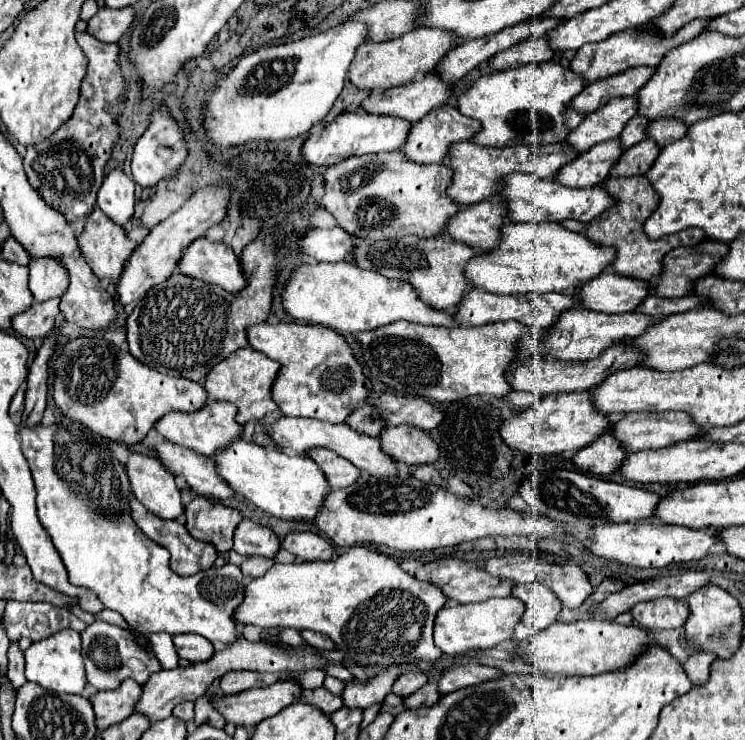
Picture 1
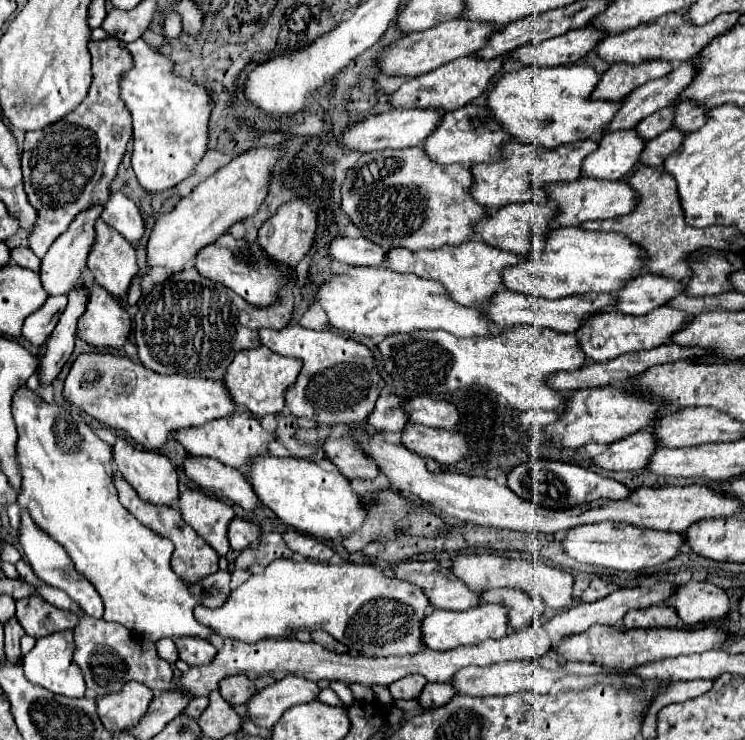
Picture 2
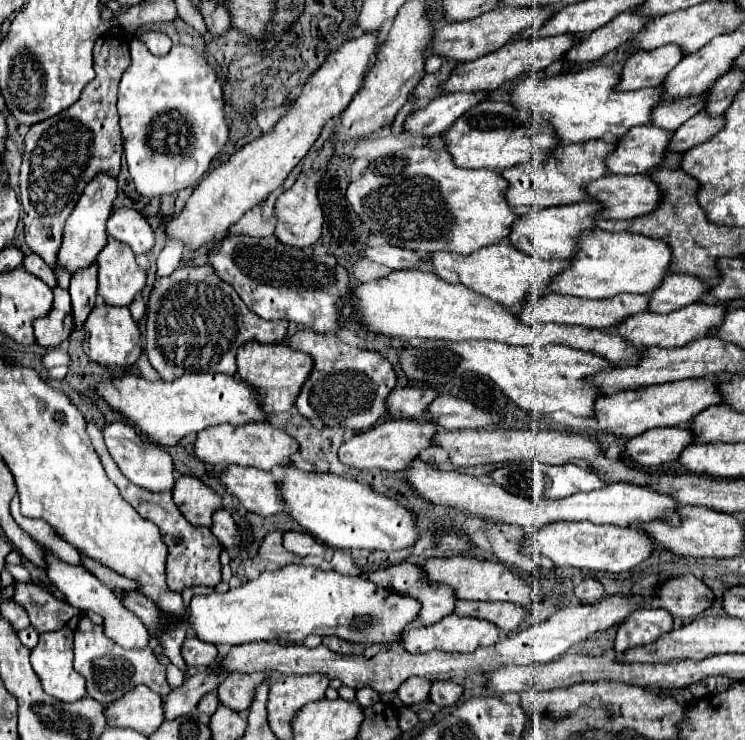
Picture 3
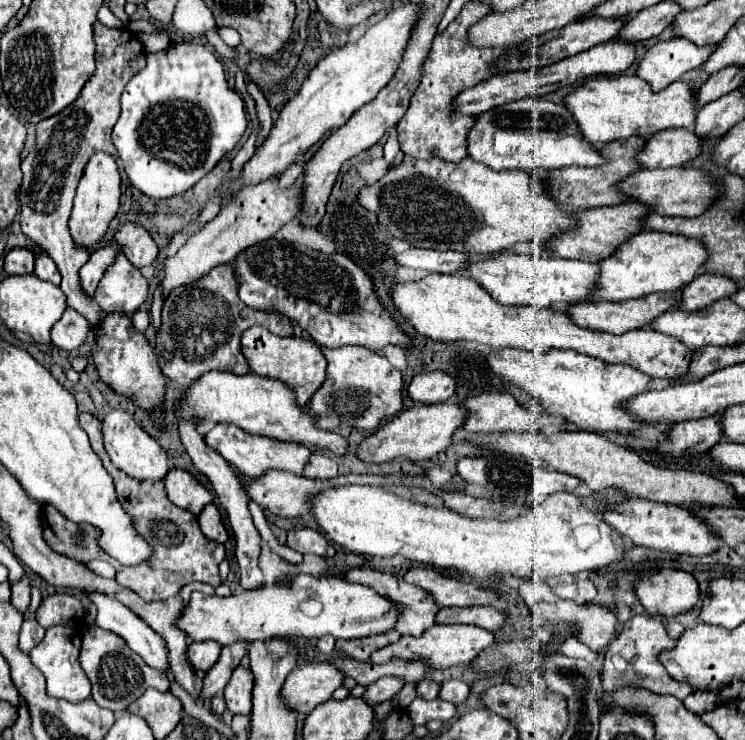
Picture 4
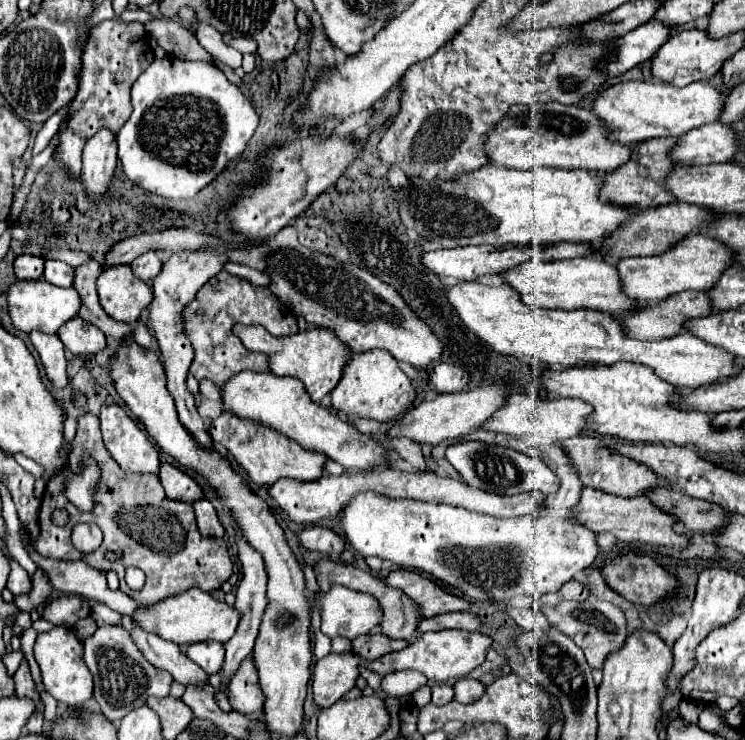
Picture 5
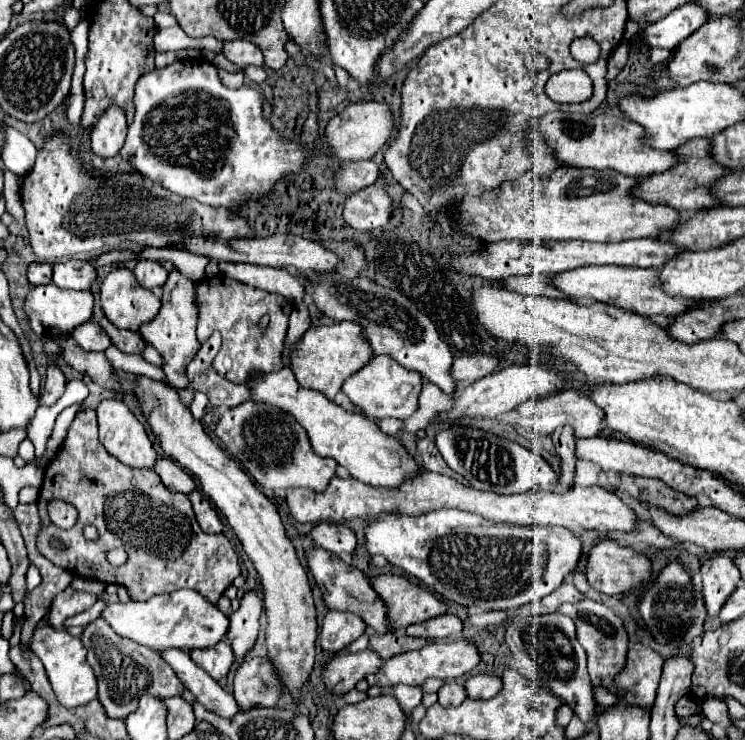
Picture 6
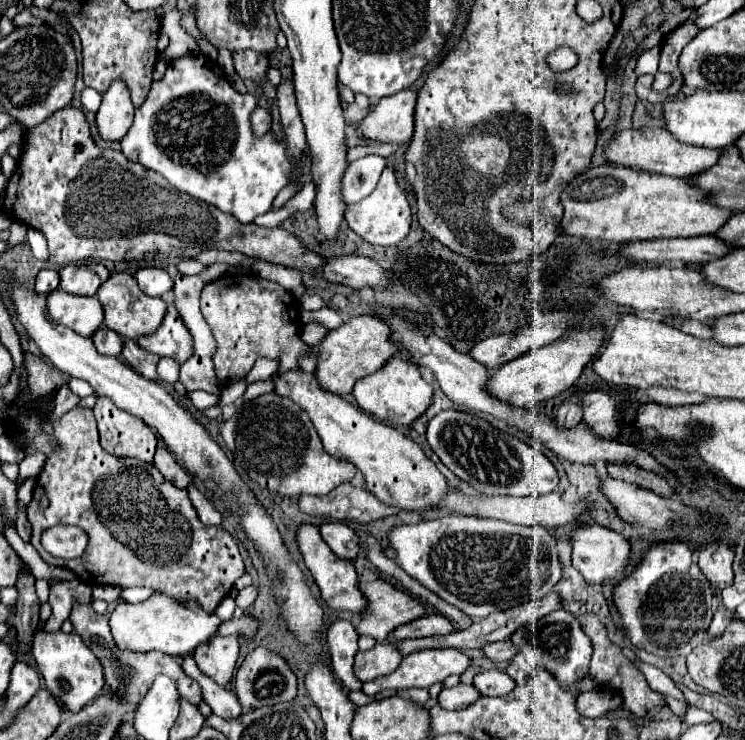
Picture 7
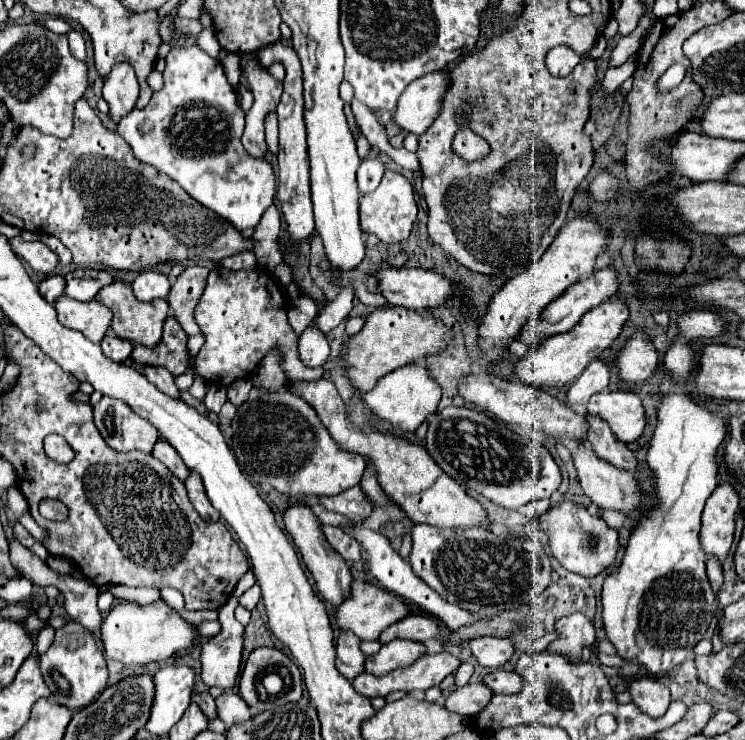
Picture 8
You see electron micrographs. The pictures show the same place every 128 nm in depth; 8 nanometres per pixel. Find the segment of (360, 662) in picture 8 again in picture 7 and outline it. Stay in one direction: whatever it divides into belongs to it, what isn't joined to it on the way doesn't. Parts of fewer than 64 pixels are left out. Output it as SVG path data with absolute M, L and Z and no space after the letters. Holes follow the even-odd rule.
M336 620L328 632L326 640L330 646L330 660L334 674L348 688L360 690L362 682L354 676L354 656L358 652L358 634L350 620Z

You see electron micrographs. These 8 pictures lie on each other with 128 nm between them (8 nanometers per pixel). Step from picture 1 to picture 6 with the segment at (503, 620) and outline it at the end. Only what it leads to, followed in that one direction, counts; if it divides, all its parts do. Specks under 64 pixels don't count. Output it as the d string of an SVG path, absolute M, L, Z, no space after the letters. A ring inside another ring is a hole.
M438 640L434 644L428 644L420 650L404 652L398 656L392 656L390 660L384 662L380 672L368 676L370 686L396 686L396 684L408 684L408 686L422 686L428 678L442 678L442 680L456 680L470 670L474 670L480 662L480 654L474 644L466 640Z

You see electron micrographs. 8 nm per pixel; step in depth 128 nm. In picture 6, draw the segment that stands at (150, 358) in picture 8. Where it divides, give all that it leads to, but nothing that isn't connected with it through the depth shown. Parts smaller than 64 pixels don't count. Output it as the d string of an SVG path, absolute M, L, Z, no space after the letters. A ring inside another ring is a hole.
M178 270L170 272L168 282L164 284L162 308L160 308L158 316L140 328L142 338L162 354L164 372L166 372L170 384L176 386L176 388L186 388L188 386L186 366L192 360L192 356L196 356L196 352L200 350L200 342L196 338L196 322L198 322L196 312L198 312L198 308L194 304L194 286L196 284L188 278L184 278Z

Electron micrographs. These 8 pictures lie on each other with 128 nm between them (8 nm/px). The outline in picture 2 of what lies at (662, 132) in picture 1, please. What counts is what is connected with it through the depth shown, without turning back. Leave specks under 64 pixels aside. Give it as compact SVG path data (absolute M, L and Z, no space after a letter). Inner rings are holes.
M684 100L684 104L676 104L674 126L686 134L700 130L706 124L706 118L708 118L708 110L700 108L700 104L692 104L692 100Z

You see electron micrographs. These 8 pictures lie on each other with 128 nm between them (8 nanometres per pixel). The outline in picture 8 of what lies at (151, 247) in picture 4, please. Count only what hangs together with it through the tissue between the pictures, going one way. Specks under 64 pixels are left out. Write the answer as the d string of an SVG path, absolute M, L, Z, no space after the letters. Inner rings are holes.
M144 270L132 282L132 290L140 302L150 302L156 298L166 298L170 292L170 282L168 282L168 276L160 272Z

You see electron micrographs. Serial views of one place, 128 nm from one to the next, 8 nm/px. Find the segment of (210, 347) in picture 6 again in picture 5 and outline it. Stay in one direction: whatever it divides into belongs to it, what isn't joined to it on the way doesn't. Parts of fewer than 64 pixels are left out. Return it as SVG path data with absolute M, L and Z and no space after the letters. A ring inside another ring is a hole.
M202 380L200 382L200 392L208 400L222 400L222 388L218 384L212 384L212 380Z

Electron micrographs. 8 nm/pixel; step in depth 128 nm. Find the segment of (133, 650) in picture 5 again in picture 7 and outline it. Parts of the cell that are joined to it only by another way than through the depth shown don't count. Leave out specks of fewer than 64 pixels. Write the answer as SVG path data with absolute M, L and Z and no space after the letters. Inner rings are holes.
M76 604L70 612L70 622L74 626L74 632L82 636L82 640L88 644L88 648L92 648L92 652L98 656L98 660L102 662L104 668L104 676L106 676L106 684L110 686L112 692L118 692L122 698L126 698L128 702L140 702L144 698L144 694L148 692L148 688L152 686L154 678L158 674L166 674L170 678L174 678L178 682L178 690L180 696L186 698L190 704L198 706L202 702L202 692L200 692L200 684L196 684L196 680L188 678L182 670L182 666L178 664L178 660L174 660L168 654L162 652L146 652L146 654L138 654L138 652L120 652L112 640L110 634L110 626L108 626L108 616L106 614L98 614L92 610L90 604Z

